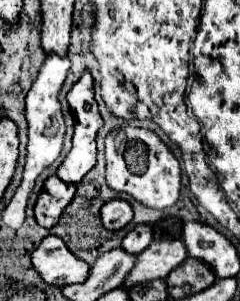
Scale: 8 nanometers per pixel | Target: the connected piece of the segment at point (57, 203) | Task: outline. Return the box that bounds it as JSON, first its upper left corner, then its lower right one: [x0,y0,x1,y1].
[34,175,76,229]

